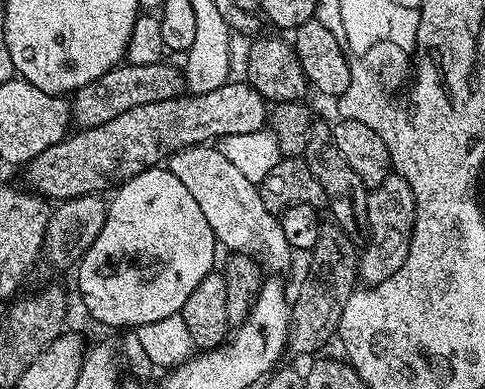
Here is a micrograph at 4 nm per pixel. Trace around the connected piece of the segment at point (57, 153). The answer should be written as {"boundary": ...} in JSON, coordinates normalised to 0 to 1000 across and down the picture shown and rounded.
{"boundary":[[[474,203],[464,219],[423,242],[375,244],[328,265],[295,265],[287,275],[270,275],[270,285],[254,285],[254,296],[237,296],[237,306],[221,306],[221,316],[204,316],[204,326],[159,332],[122,368],[97,378],[97,388],[72,398],[72,409],[64,409],[58,424],[49,427],[49,473],[66,494],[109,522],[144,517],[157,506],[208,501],[214,499],[214,486],[231,488],[295,440],[326,432],[373,383],[439,368],[464,350],[544,334],[551,321],[551,262],[534,244],[534,234],[513,221],[511,206],[495,206]]]}

